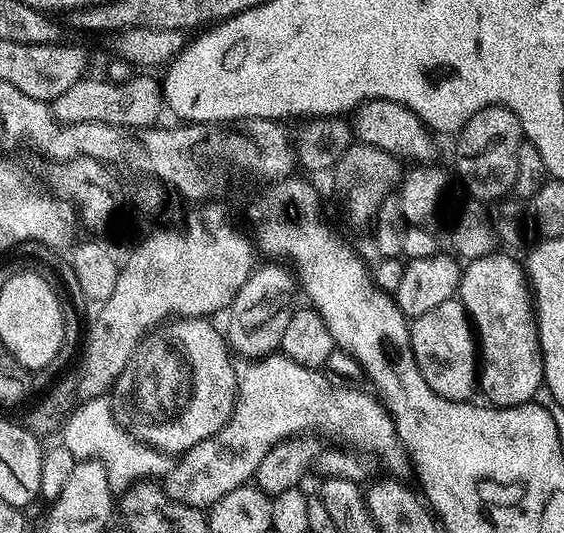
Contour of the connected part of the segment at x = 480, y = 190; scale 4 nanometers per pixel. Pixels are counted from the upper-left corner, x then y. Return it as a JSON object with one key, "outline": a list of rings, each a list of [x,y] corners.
{"outline":[[[492,105],[481,109],[457,133],[455,167],[472,199],[499,201],[512,194],[517,181],[517,153],[525,142],[521,121],[508,107]]]}

